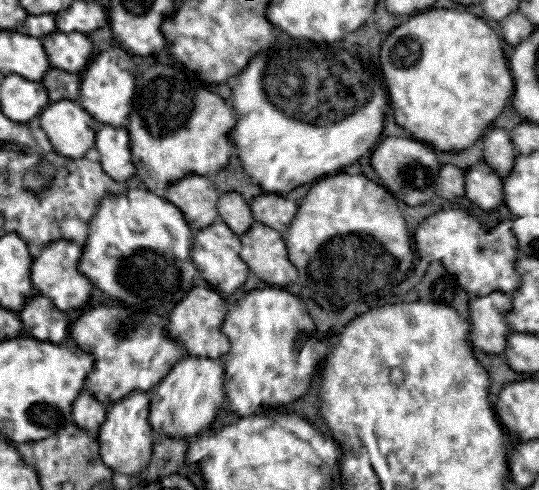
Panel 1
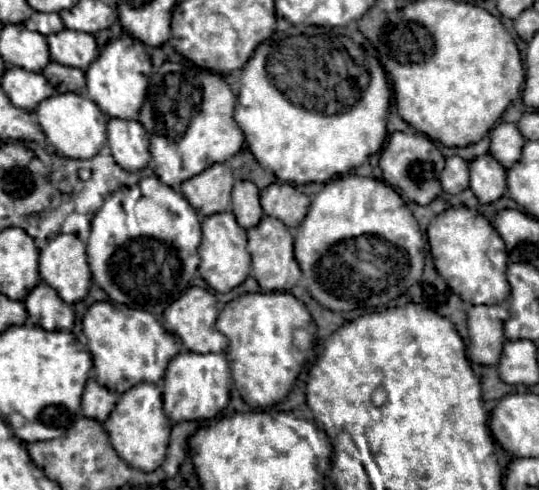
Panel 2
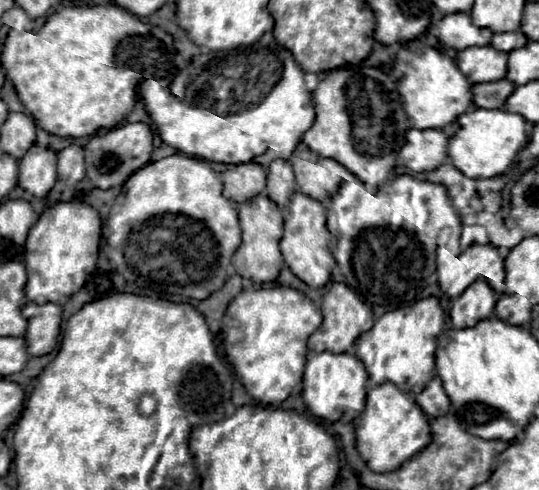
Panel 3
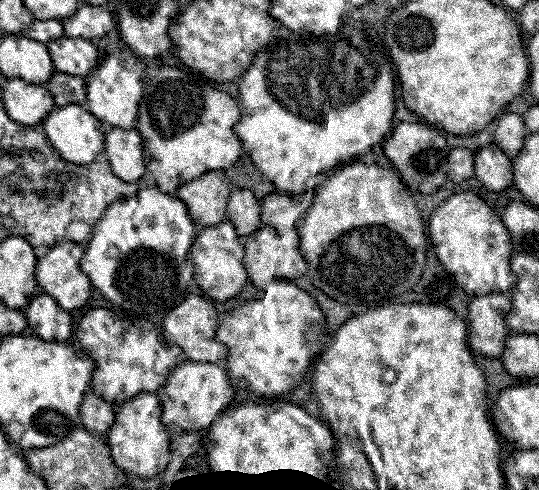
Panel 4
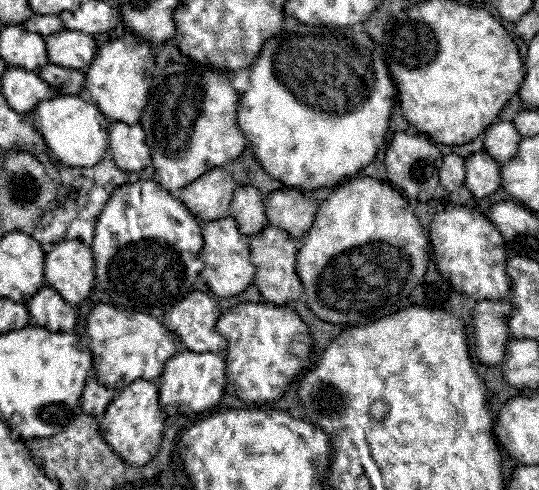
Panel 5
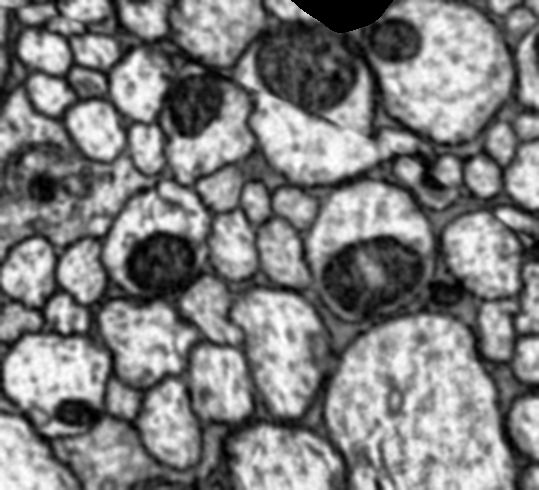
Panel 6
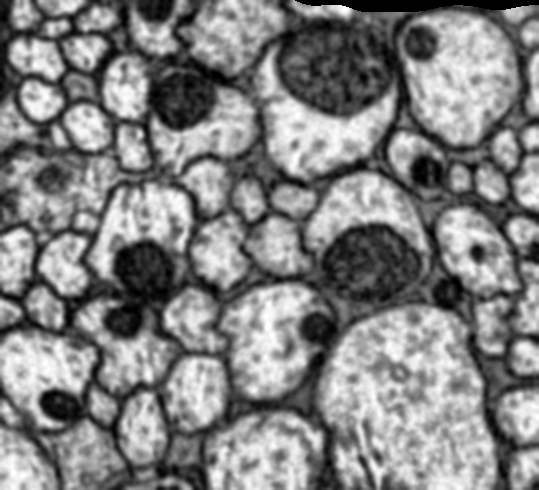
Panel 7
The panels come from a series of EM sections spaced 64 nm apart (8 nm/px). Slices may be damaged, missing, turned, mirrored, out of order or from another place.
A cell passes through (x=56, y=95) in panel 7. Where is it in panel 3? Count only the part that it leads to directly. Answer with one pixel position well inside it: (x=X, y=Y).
(x=532, y=101)

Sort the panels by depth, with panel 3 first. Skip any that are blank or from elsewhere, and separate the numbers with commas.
3, 5, 2, 6, 4, 1, 7

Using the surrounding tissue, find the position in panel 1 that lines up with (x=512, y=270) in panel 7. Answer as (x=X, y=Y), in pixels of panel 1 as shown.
(x=513, y=267)

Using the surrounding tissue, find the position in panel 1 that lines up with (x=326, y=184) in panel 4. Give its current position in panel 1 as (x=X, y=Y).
(x=309, y=195)

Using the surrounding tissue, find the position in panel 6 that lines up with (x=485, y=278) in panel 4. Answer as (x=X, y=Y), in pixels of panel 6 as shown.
(x=494, y=283)

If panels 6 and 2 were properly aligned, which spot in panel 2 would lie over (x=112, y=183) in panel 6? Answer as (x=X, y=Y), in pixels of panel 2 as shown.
(x=92, y=179)

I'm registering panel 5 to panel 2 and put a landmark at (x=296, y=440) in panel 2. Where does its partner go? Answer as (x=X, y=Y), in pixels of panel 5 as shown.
(x=292, y=438)

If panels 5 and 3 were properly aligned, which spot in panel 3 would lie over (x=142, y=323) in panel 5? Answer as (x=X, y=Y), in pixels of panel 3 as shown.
(x=391, y=321)

